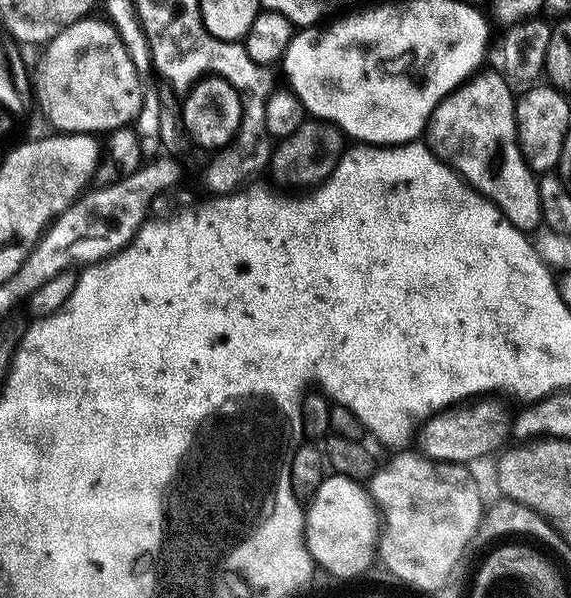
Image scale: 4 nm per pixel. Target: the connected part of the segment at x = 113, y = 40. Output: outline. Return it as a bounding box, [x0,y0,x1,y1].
[32,16,146,135]

